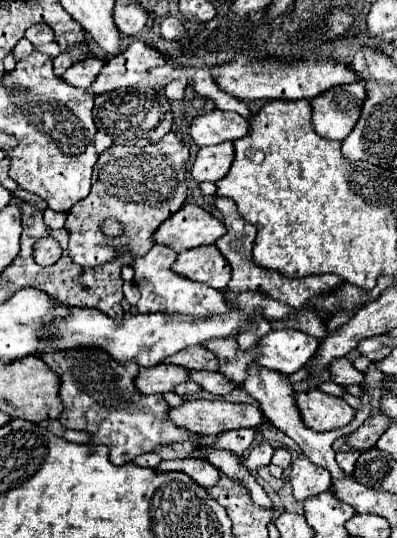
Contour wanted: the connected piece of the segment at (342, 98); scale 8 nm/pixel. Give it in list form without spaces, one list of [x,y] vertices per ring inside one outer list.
[[[362,81],[332,87],[320,93],[310,101],[314,111],[312,115],[314,131],[324,139],[344,141],[354,129],[362,113],[364,101],[366,101],[366,85]]]

